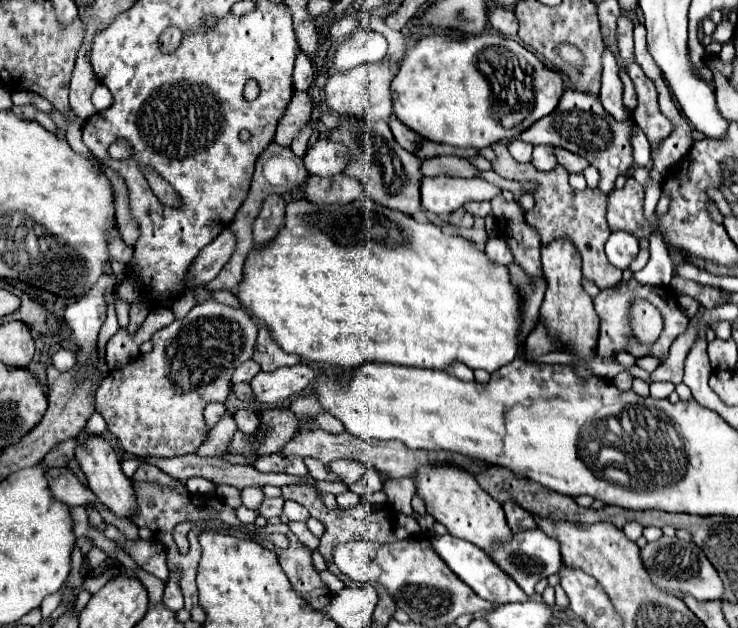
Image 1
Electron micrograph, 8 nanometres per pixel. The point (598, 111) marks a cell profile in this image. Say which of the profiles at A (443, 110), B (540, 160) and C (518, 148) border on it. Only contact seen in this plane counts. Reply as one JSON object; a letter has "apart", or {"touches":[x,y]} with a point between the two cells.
{"A":{"touches":[543,116]},"B":{"touches":[544,144]},"C":{"touches":[524,142]}}

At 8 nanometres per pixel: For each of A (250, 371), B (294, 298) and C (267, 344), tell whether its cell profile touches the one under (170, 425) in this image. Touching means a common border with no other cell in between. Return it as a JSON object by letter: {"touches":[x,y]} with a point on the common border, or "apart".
{"A":{"touches":[236,367]},"B":{"touches":[251,314]},"C":{"touches":[255,342]}}

